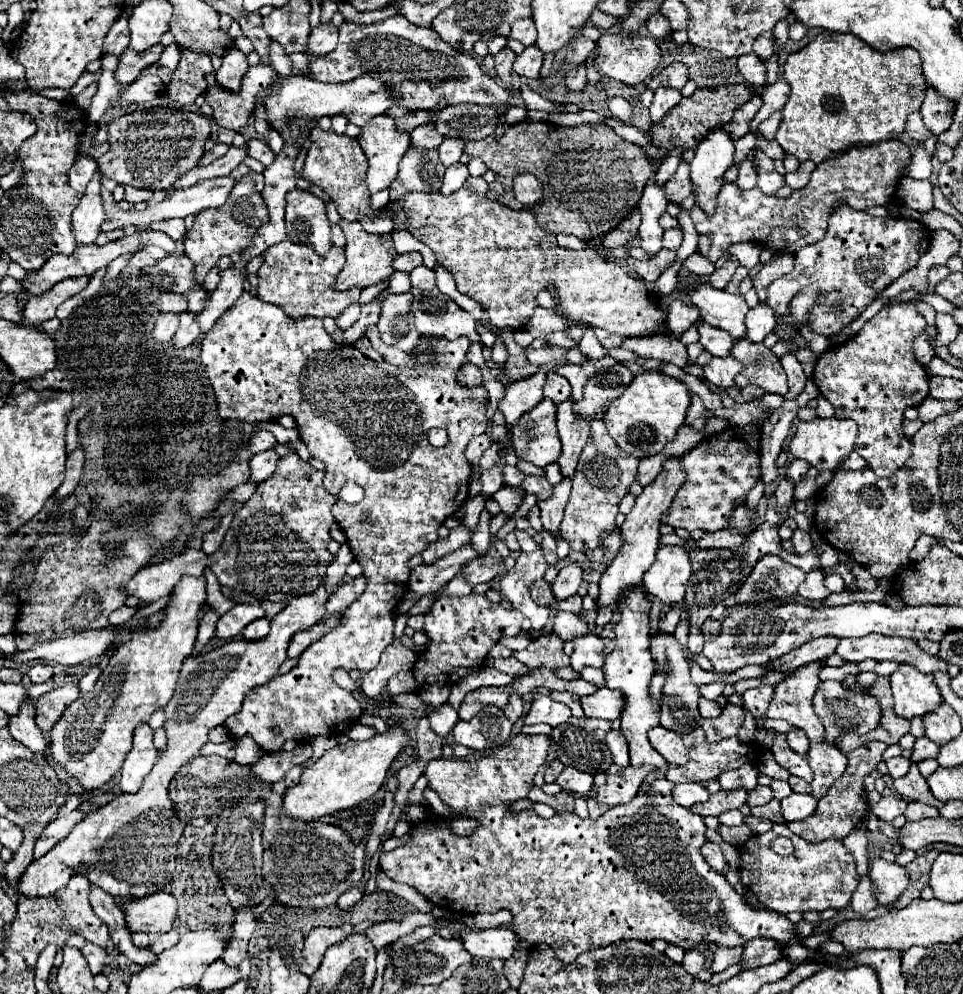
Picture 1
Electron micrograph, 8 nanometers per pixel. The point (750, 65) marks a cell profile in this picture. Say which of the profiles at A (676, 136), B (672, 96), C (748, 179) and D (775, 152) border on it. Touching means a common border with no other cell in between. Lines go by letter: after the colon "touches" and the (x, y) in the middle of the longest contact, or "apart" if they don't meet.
A: touches (750, 88)
B: apart
C: apart
D: apart

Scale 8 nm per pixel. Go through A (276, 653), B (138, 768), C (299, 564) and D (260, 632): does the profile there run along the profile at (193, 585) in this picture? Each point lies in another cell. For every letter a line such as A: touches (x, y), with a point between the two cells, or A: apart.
A: touches (177, 681)
B: touches (131, 745)
C: touches (185, 575)
D: apart

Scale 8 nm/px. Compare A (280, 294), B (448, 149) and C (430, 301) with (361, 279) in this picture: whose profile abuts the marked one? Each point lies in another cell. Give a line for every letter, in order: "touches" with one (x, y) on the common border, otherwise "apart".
A: touches (340, 272)
B: apart
C: apart

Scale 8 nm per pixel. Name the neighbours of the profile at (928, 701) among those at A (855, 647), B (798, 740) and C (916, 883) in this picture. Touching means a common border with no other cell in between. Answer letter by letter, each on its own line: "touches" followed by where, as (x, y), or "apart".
A: touches (916, 668)
B: apart
C: apart

